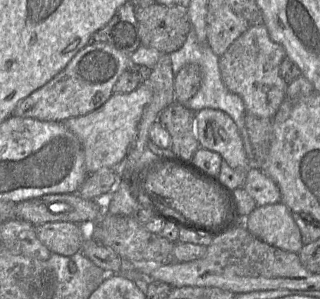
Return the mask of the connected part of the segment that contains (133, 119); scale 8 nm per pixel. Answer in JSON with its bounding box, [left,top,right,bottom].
[63,82,152,174]

